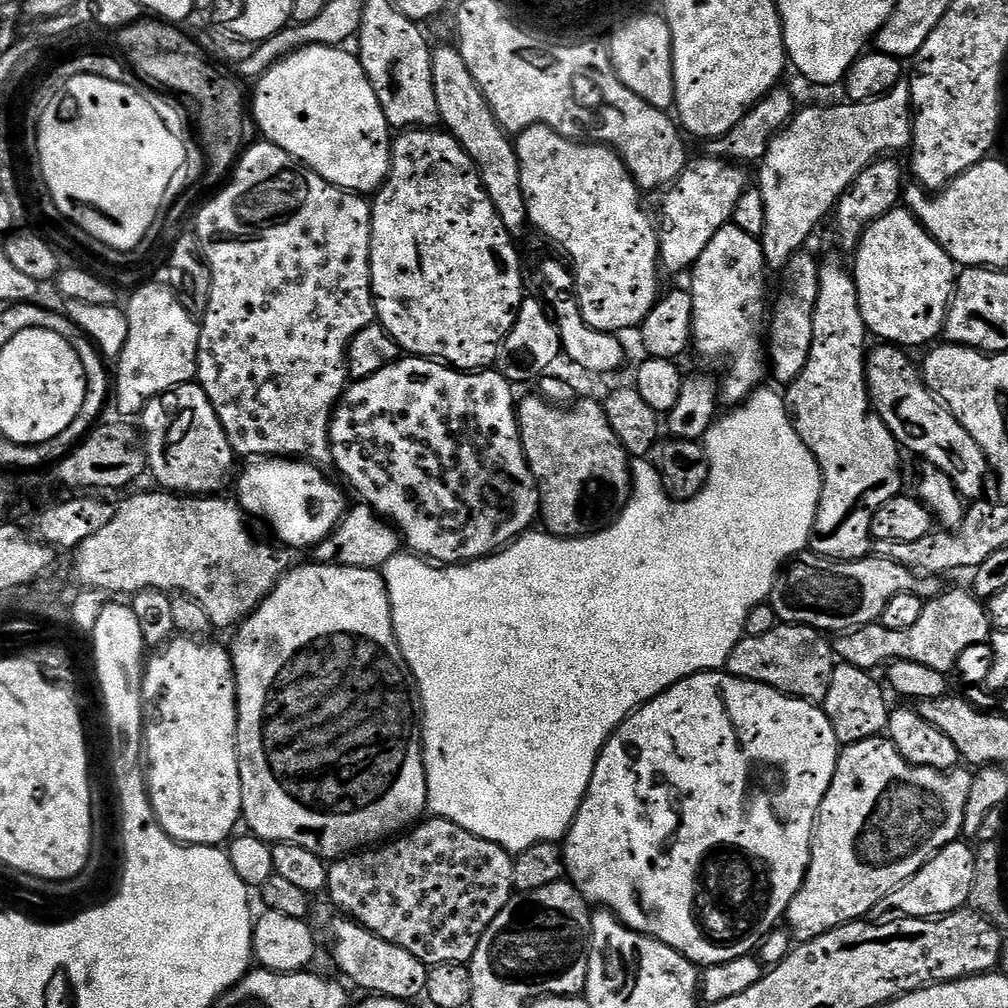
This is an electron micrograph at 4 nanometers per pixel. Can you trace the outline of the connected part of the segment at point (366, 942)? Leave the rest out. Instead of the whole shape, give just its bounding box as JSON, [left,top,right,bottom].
[328,914,429,1000]

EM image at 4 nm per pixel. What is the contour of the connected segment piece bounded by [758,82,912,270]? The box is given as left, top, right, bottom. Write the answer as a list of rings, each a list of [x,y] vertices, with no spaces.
[[[901,82],[895,84],[885,96],[879,96],[877,100],[868,100],[864,104],[854,104],[851,102],[843,102],[844,104],[836,104],[833,108],[808,108],[797,111],[792,119],[788,121],[788,127],[783,132],[779,132],[768,144],[768,149],[764,155],[764,159],[759,161],[760,181],[758,187],[762,194],[762,202],[766,202],[766,230],[762,237],[764,246],[764,262],[769,269],[776,268],[782,270],[790,262],[790,258],[796,252],[801,251],[805,247],[804,244],[812,236],[812,231],[823,222],[824,219],[829,219],[830,213],[836,207],[836,201],[840,199],[840,195],[848,189],[854,182],[854,178],[858,178],[858,174],[862,174],[862,170],[866,170],[866,166],[870,166],[875,160],[887,157],[889,154],[900,154],[903,150],[911,149],[912,147],[912,99],[910,98],[910,90],[907,83]]]

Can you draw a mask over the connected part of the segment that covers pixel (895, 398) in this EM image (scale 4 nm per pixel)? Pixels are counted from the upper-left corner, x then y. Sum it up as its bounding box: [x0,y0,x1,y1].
[866,342,989,502]

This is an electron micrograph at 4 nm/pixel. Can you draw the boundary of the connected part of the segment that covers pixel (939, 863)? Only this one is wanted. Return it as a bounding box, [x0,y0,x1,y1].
[879,842,976,920]

